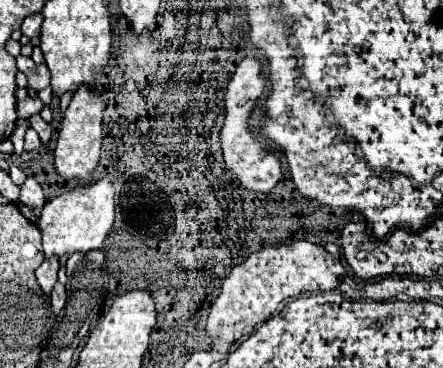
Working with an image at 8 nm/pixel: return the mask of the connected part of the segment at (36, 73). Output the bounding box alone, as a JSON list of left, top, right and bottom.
[17,56,51,90]

